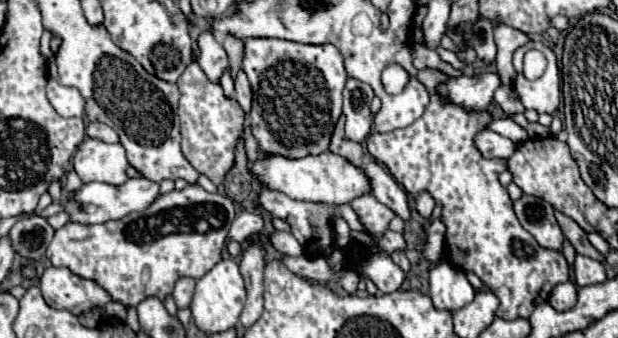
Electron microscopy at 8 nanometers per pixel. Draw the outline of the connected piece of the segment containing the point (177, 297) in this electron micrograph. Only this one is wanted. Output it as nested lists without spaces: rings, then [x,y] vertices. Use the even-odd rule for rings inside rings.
[[[180,278],[180,280],[176,282],[176,288],[174,288],[172,296],[174,296],[174,302],[176,302],[176,306],[178,306],[180,310],[190,306],[194,286],[196,286],[196,280],[192,280],[192,278]]]

